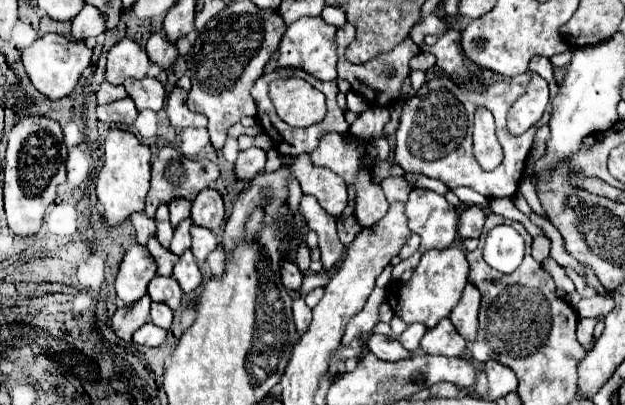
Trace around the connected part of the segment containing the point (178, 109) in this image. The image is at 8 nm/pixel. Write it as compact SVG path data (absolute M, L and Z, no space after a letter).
M175 87L169 93L167 99L167 115L173 127L205 127L205 115L197 115L189 111L187 103L187 91L181 87Z

